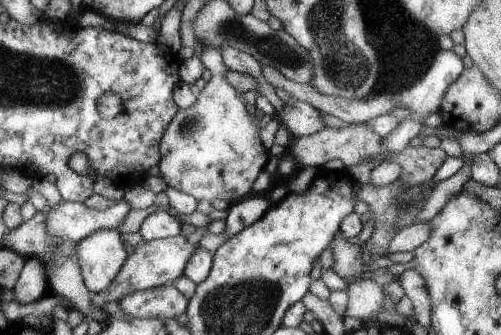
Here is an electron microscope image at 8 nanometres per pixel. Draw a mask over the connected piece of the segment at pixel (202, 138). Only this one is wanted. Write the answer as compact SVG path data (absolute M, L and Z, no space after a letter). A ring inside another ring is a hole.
M205 47L198 57L203 66L212 72L212 78L200 90L196 101L190 107L181 109L168 129L164 130L163 140L160 142L160 153L163 156L158 164L160 176L168 186L193 196L198 202L208 200L212 203L213 200L227 200L232 204L244 199L251 192L251 186L255 178L263 172L269 156L259 140L259 130L253 124L245 104L241 102L235 88L226 81L228 68L225 66L222 50Z

